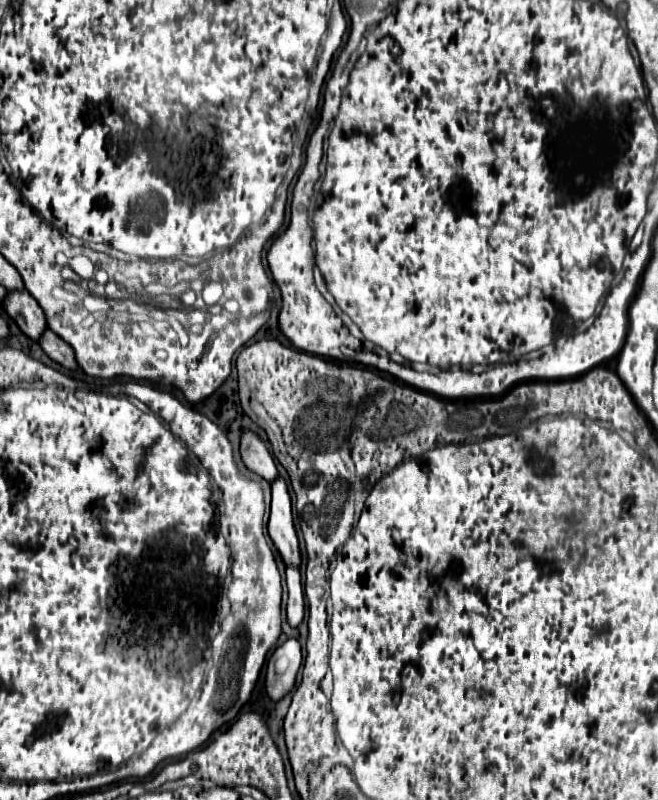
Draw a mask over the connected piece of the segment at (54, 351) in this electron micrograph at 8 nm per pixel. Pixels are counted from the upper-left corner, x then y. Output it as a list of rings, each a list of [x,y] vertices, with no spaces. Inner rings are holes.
[[[47,331],[43,337],[41,337],[41,341],[39,341],[39,345],[43,347],[43,351],[47,353],[47,357],[51,357],[55,363],[59,363],[61,367],[65,367],[65,369],[69,369],[69,371],[79,371],[81,367],[77,365],[77,359],[75,359],[75,355],[73,355],[73,349],[63,341],[63,339],[59,339],[53,331]]]

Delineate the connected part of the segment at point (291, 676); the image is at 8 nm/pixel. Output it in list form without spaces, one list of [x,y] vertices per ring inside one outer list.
[[[291,637],[281,647],[275,649],[267,663],[265,689],[271,701],[277,703],[293,691],[299,667],[301,667],[301,647],[299,641]]]

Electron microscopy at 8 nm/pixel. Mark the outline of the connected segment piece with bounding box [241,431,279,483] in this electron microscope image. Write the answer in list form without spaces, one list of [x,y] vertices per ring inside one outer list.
[[[245,431],[241,437],[241,459],[249,471],[263,477],[267,483],[273,483],[279,475],[265,443],[251,431]]]

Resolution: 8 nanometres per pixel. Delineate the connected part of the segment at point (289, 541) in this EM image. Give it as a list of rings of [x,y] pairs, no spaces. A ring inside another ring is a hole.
[[[279,477],[273,485],[273,501],[271,501],[271,517],[269,517],[269,537],[273,545],[277,547],[281,559],[285,565],[301,567],[301,551],[299,551],[299,539],[293,525],[291,515],[291,499],[287,493],[285,481]]]

